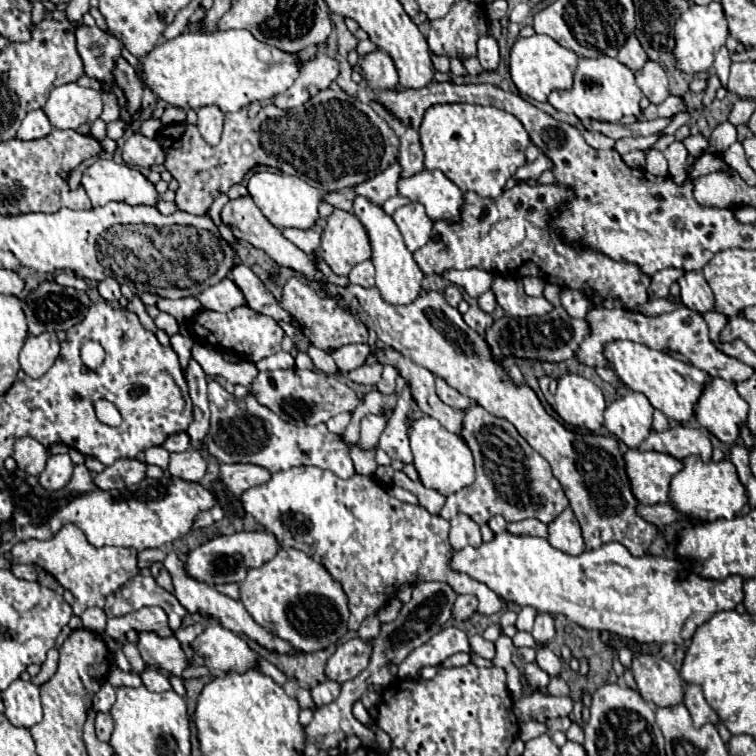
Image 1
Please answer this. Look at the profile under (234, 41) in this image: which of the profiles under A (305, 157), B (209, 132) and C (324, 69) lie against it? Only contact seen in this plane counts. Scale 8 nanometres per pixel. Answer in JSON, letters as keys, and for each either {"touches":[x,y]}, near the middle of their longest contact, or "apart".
{"A":{"touches":[235,111]},"B":{"touches":[213,106]},"C":{"touches":[290,86]}}

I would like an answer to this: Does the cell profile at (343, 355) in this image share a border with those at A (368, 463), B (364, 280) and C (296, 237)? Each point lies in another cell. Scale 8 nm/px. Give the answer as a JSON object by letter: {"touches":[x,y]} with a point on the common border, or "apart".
{"A":"apart","B":"apart","C":"apart"}

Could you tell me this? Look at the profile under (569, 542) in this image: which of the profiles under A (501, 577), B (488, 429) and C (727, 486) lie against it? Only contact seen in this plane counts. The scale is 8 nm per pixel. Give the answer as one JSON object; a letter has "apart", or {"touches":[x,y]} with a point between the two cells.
{"A":{"touches":[563,551]},"B":{"touches":[559,515]},"C":"apart"}

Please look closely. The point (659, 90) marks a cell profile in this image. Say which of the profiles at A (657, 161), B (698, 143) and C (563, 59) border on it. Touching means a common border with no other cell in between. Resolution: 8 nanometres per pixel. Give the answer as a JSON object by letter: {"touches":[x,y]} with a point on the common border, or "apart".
{"A":"apart","B":"apart","C":"apart"}

